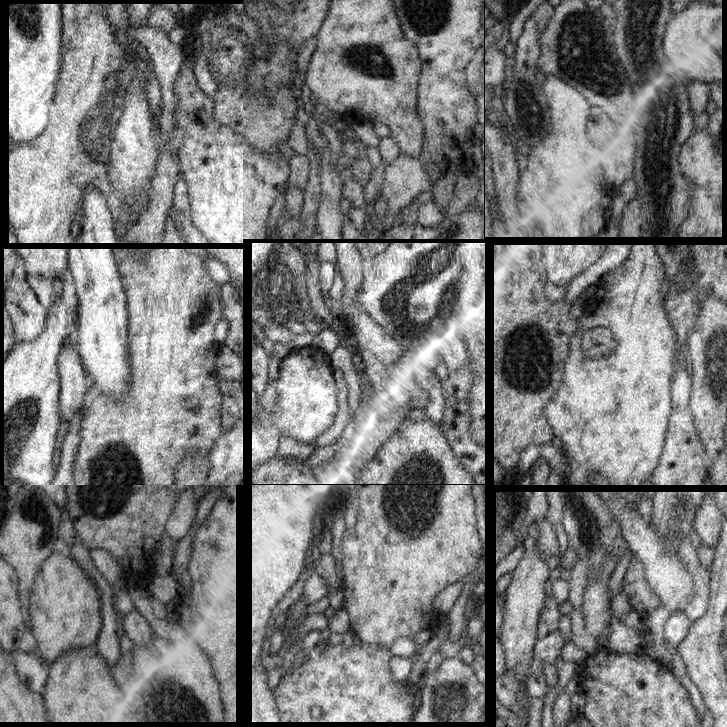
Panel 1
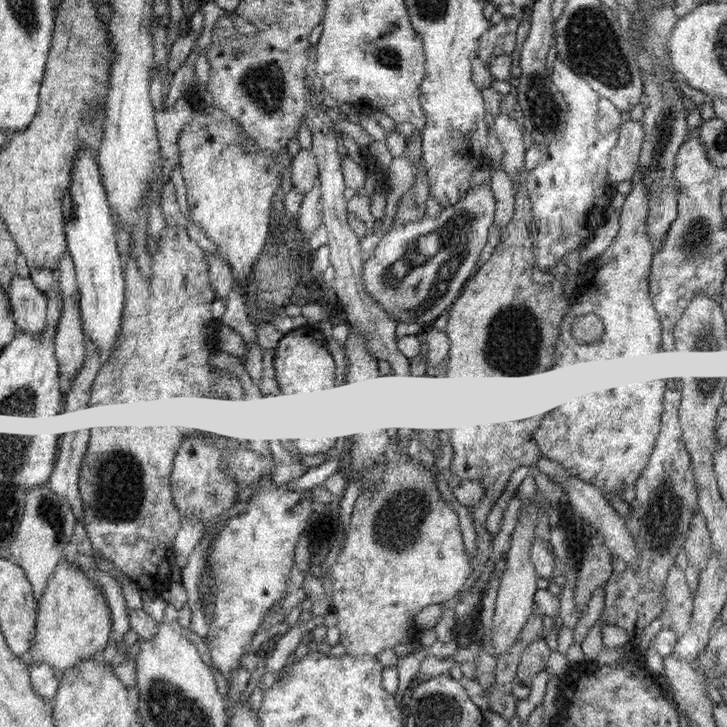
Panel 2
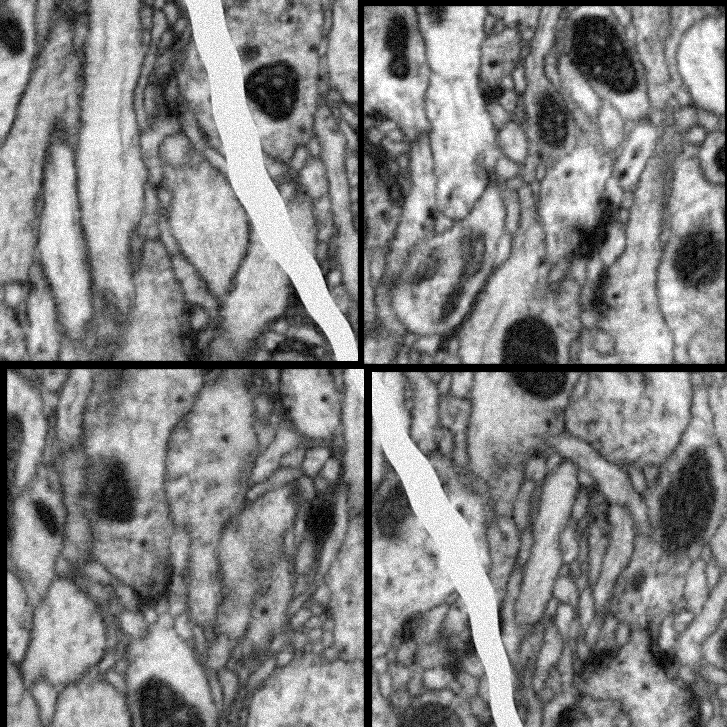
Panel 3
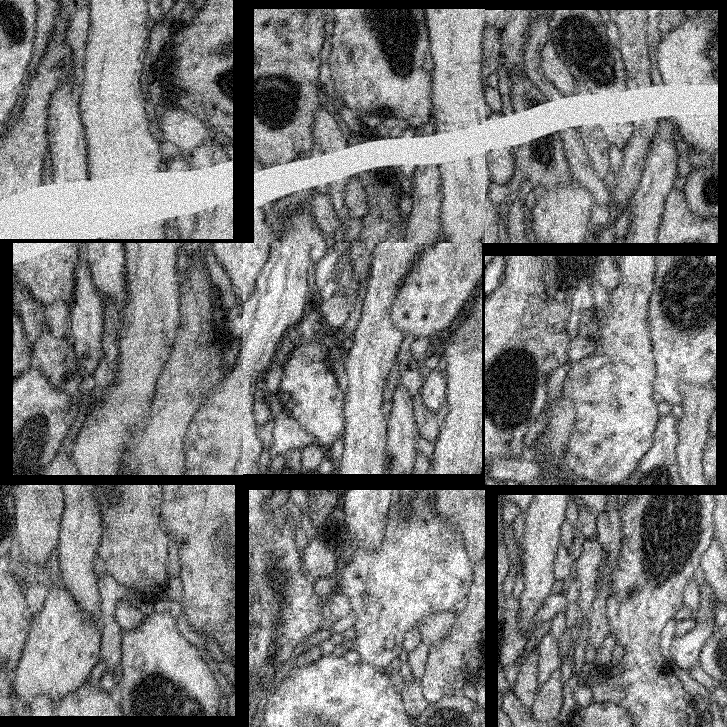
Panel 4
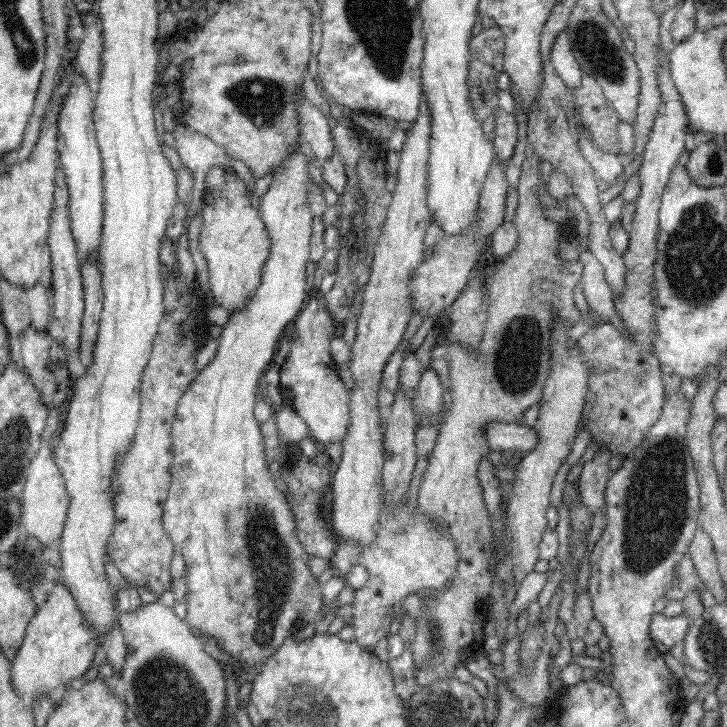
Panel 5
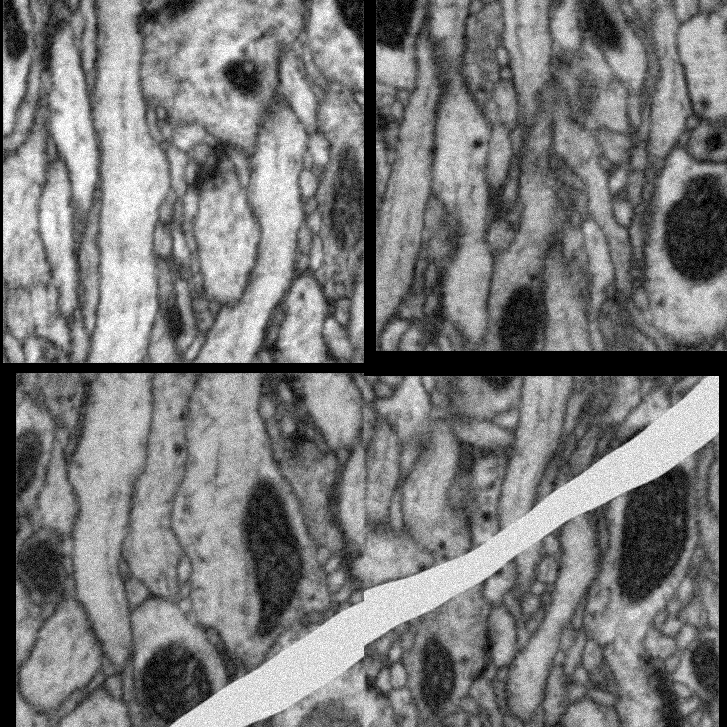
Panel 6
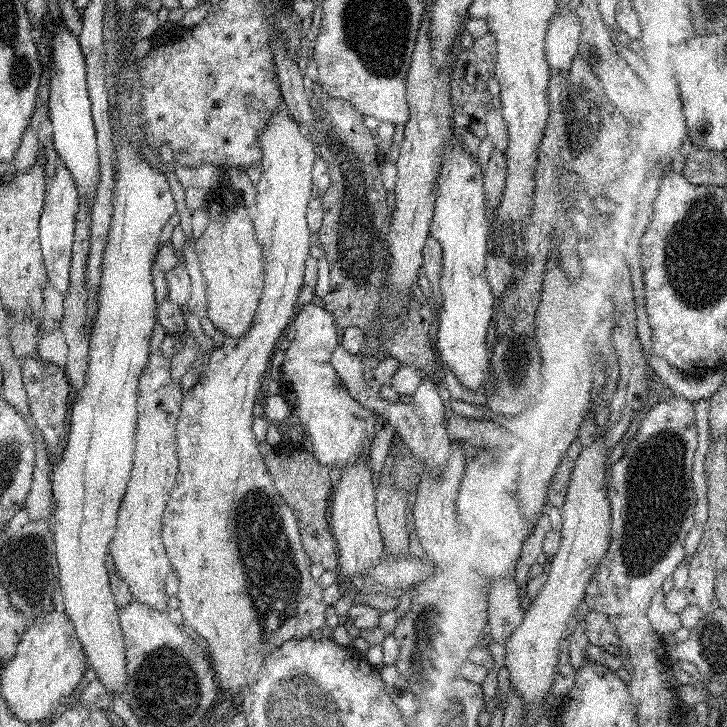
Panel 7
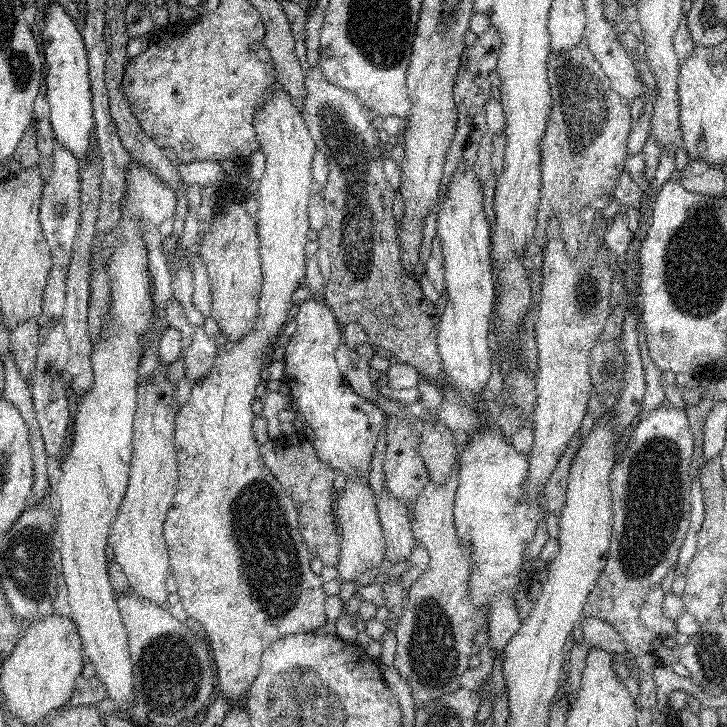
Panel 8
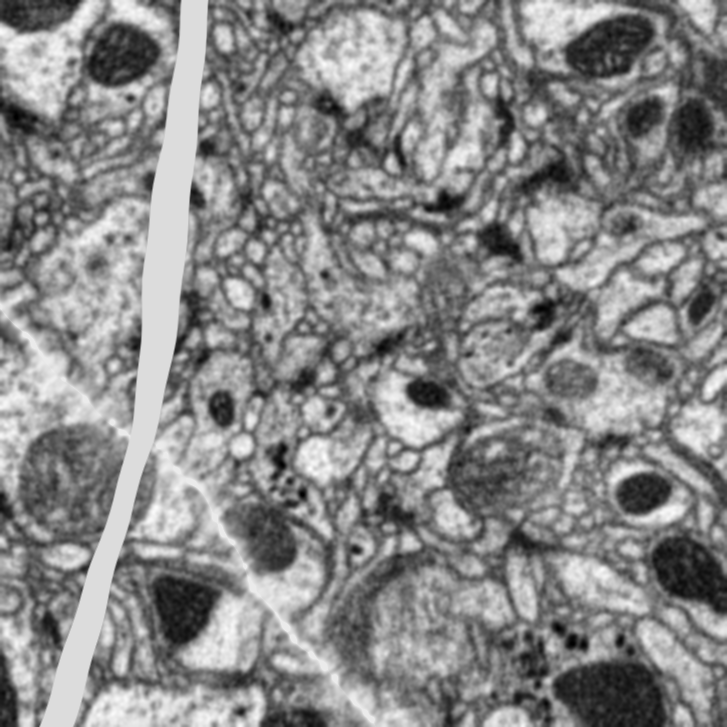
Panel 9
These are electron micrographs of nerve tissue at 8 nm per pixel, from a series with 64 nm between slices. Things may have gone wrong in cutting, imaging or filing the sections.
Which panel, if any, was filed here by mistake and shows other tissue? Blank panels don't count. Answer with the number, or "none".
9

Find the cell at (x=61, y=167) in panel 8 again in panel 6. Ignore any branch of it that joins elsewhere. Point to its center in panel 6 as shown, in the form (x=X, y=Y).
(x=56, y=208)

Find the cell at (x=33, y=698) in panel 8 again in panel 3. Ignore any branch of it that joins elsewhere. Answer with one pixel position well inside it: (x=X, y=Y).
(x=69, y=635)

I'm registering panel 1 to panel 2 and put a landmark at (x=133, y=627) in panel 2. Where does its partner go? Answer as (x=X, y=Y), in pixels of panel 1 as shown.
(x=121, y=625)

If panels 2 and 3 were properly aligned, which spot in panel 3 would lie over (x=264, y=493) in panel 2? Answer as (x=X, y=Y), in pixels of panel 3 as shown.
(x=265, y=482)

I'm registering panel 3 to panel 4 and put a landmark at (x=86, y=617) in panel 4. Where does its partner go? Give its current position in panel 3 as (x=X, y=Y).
(x=88, y=615)

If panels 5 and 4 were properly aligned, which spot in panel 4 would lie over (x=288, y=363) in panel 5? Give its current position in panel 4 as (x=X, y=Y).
(x=288, y=370)

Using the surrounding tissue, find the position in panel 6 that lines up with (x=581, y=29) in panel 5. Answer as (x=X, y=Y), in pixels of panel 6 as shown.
(x=585, y=3)

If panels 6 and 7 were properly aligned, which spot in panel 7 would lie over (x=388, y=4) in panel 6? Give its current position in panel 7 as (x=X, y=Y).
(x=384, y=39)

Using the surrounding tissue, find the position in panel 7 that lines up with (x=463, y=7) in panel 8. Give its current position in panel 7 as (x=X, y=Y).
(x=461, y=13)

